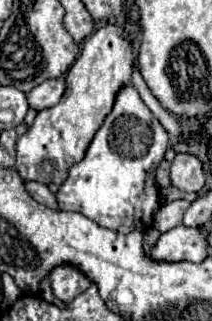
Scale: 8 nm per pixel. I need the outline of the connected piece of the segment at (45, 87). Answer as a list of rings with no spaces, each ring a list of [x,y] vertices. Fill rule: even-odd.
[[[53,78],[53,80],[47,80],[47,82],[41,82],[39,86],[35,86],[29,94],[27,94],[27,100],[29,100],[29,106],[35,108],[35,110],[45,110],[49,106],[55,106],[63,92],[65,92],[67,84],[65,84],[65,78]]]

